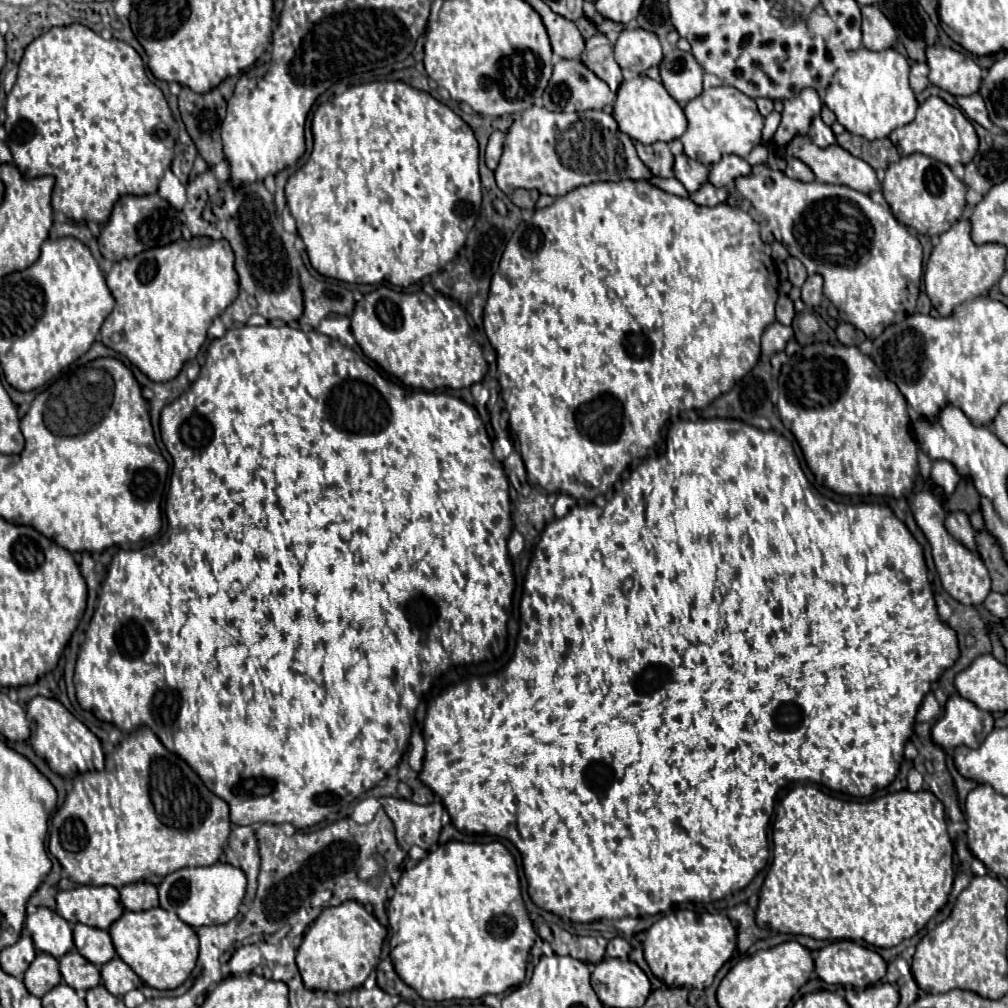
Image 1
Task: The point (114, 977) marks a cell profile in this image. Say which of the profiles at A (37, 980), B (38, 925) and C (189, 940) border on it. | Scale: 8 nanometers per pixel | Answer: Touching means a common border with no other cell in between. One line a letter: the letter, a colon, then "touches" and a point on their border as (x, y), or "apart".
A: apart
B: apart
C: touches (131, 968)

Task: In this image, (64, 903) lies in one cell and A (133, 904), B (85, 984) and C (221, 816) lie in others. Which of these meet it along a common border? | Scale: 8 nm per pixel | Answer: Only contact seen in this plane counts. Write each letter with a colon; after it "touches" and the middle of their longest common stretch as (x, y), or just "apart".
A: touches (120, 899)
B: apart
C: touches (98, 885)

